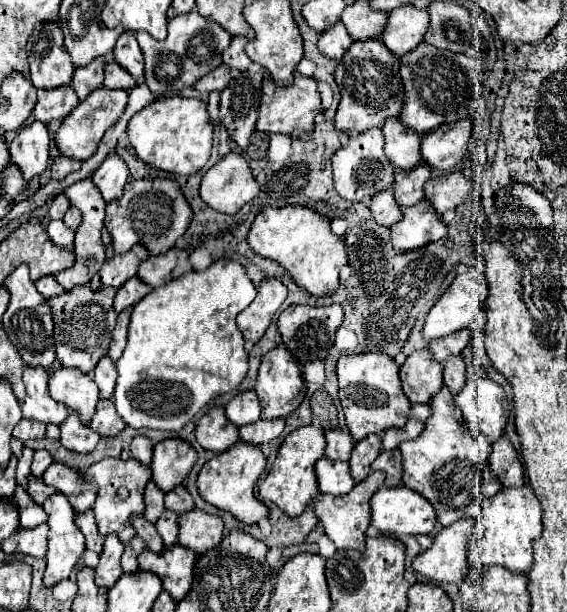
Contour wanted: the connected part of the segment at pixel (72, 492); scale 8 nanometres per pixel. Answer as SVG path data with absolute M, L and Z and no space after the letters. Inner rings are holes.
M53 463L45 471L43 481L45 485L51 485L55 491L63 493L69 499L75 515L93 507L93 501L97 497L97 487L93 483L87 483L77 471L61 463Z

